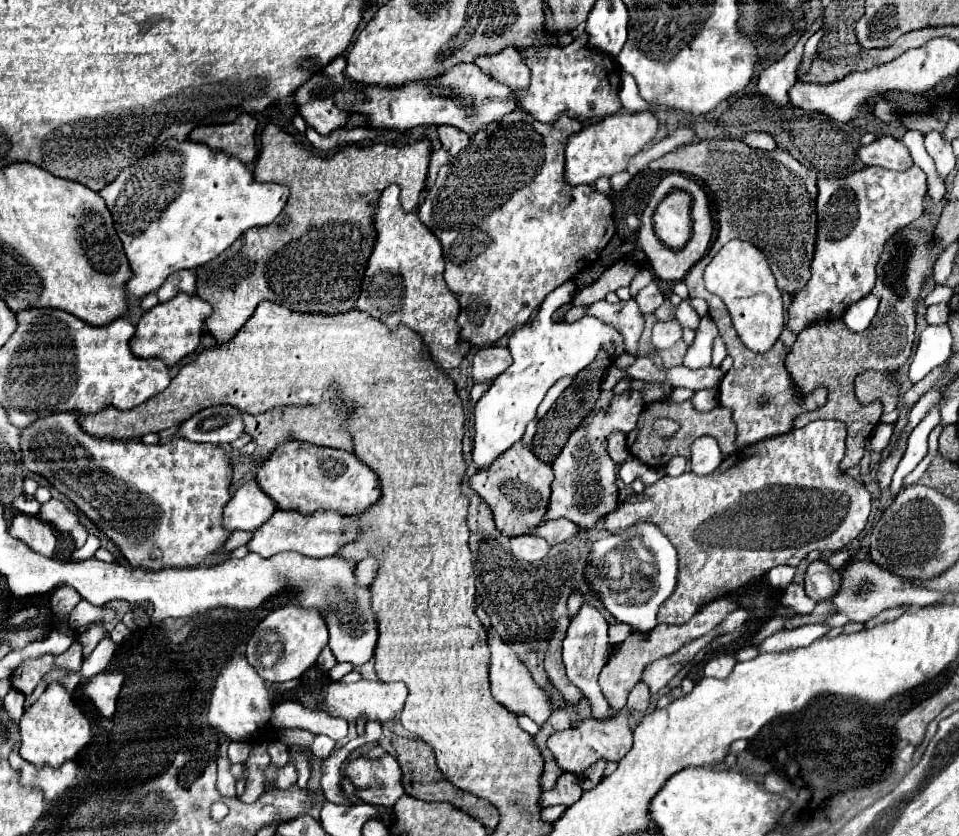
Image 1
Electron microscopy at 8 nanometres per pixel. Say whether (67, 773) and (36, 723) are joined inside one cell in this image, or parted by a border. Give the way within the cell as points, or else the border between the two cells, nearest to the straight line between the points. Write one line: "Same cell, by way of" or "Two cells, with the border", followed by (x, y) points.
Two cells, with the border (19, 748), (19, 753), (25, 761), (40, 768), (44, 766), (57, 768), (67, 761), (74, 760)

